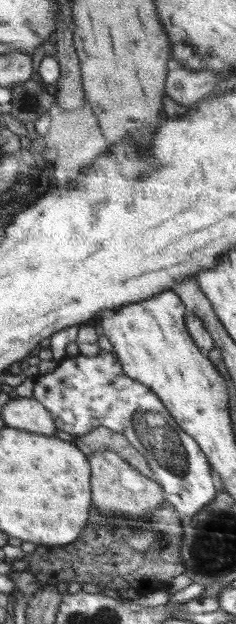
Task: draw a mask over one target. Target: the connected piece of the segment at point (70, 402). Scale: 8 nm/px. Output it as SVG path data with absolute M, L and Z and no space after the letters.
M100 350L98 354L92 356L80 354L63 358L58 361L58 366L55 366L52 372L36 376L33 397L49 409L57 428L68 434L81 435L86 431L90 432L94 427L105 426L125 436L126 440L147 460L150 470L156 476L155 480L165 490L166 502L178 514L184 512L188 516L194 516L216 498L212 466L197 440L186 434L153 389L142 384L141 381L134 380L133 377L126 376L121 361L114 354Z

